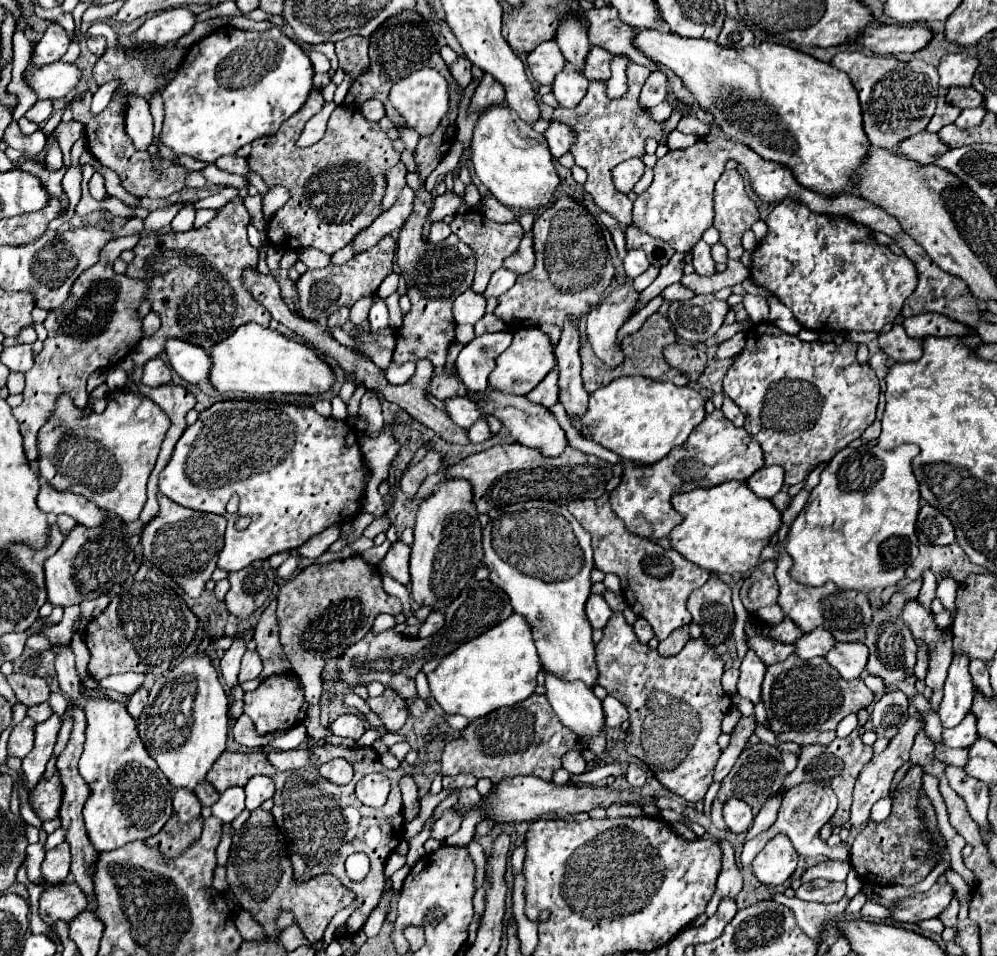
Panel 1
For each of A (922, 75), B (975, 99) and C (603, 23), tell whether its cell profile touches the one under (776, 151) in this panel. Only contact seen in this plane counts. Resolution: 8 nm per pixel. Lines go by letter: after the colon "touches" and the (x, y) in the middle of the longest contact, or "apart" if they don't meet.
A: touches (857, 98)
B: apart
C: touches (640, 49)

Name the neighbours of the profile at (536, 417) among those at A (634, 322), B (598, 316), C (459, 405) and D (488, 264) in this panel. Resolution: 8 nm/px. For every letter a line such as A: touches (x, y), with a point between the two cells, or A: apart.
A: apart
B: apart
C: touches (477, 408)
D: apart

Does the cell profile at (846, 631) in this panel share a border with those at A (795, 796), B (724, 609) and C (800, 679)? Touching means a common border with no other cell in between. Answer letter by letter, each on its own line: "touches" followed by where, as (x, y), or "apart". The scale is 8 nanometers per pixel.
A: apart
B: apart
C: apart

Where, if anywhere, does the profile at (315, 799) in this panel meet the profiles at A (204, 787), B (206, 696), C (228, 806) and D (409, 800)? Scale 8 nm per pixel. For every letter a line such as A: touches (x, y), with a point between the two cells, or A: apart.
A: touches (212, 786)
B: touches (213, 763)
C: touches (231, 787)
D: touches (401, 799)

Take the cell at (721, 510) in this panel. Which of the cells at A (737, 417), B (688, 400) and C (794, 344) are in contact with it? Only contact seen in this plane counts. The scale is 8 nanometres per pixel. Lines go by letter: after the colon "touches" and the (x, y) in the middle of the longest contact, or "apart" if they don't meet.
A: apart
B: apart
C: touches (780, 467)

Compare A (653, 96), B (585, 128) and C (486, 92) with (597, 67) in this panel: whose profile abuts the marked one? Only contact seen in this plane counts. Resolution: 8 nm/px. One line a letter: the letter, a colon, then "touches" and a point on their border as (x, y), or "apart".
A: apart
B: touches (598, 81)
C: apart

